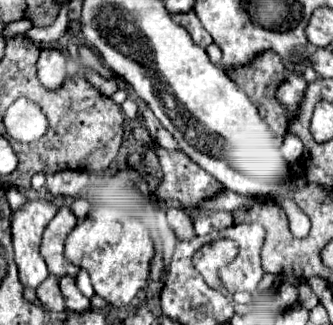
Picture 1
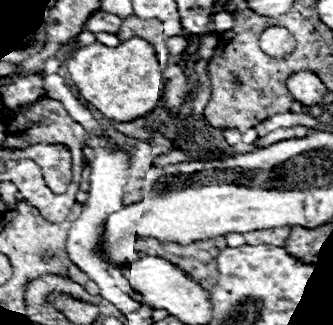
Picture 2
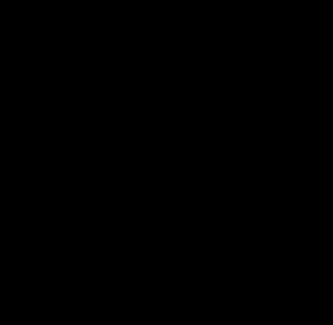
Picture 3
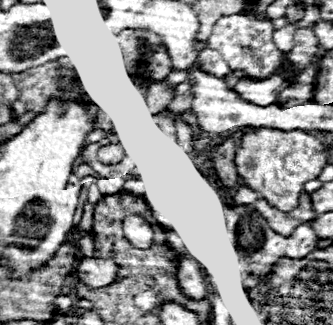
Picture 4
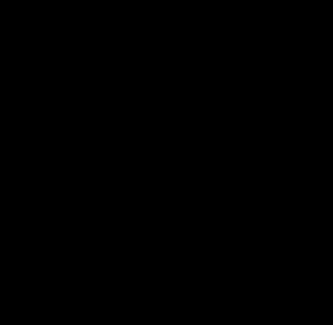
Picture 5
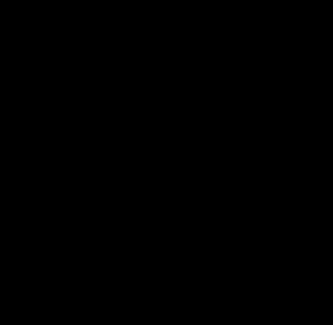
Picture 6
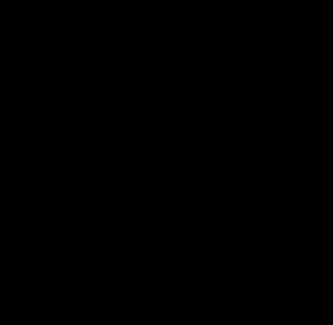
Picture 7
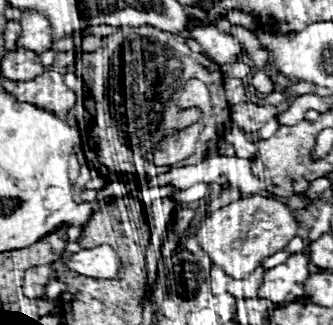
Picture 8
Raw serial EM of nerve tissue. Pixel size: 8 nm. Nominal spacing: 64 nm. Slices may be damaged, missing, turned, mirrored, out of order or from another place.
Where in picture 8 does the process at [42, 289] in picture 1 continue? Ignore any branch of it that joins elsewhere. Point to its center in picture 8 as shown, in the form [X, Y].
[255, 311]

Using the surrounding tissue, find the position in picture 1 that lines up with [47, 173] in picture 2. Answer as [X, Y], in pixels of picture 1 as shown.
[227, 263]

